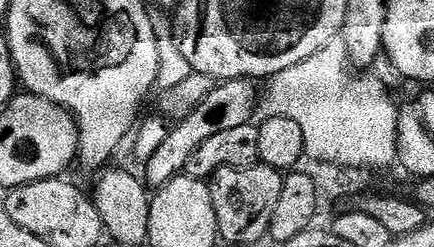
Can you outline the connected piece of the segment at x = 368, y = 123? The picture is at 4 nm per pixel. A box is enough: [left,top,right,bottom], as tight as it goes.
[254,36,401,171]

